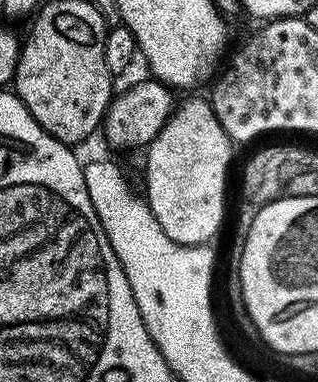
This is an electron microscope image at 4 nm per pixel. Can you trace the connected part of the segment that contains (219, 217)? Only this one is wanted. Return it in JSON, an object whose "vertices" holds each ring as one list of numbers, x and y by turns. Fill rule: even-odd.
{"vertices":[[208,99,205,100,185,100,176,105,173,115,169,121,163,126,163,130,159,130,159,134,147,145,149,153,145,156,145,193,144,199,149,205,149,209,155,214,155,218,159,222,159,226,163,230,163,234,167,234,167,238,171,238,180,244,209,244,212,236,221,228,221,223,225,220,225,179,229,176,229,159,232,158,231,141,227,133,223,130,223,126,219,126,219,118,215,118,212,103]]}

